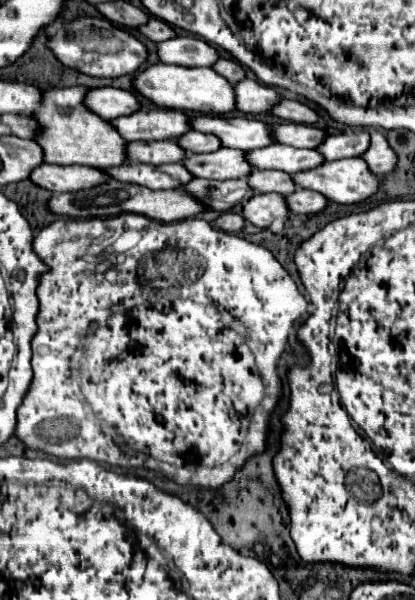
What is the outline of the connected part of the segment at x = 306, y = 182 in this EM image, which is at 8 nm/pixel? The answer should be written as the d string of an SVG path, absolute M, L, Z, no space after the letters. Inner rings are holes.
M344 158L344 160L334 160L334 162L324 162L312 170L304 170L304 172L296 172L292 174L292 182L298 188L304 190L316 190L322 196L326 196L330 202L338 202L338 204L354 204L360 202L368 196L372 196L380 184L380 176L372 176L368 172L368 166L360 160L360 158Z

